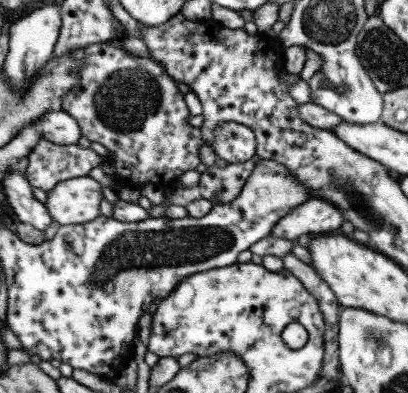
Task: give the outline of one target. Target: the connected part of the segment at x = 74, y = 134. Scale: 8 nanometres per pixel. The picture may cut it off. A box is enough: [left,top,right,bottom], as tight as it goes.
[39,111,82,145]

